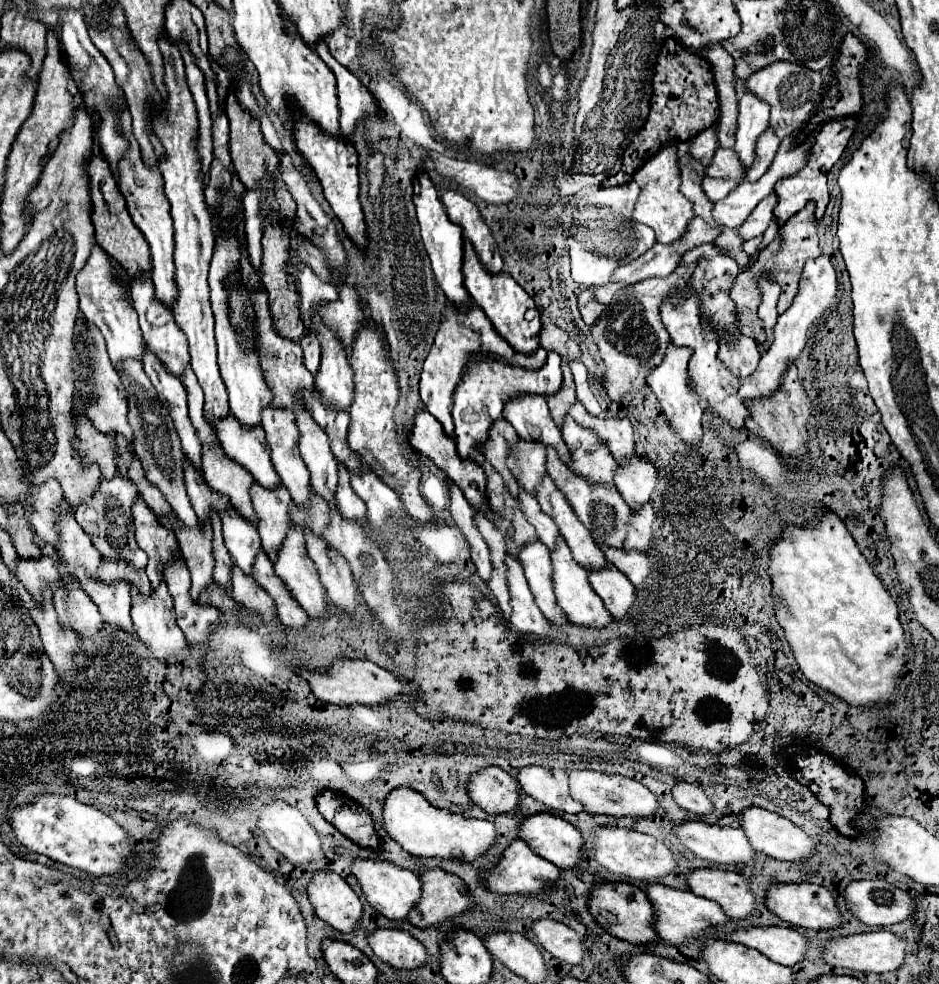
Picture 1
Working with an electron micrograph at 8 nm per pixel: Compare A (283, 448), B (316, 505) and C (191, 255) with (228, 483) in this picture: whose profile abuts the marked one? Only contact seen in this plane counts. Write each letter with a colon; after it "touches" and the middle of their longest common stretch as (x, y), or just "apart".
A: apart
B: apart
C: touches (203, 394)

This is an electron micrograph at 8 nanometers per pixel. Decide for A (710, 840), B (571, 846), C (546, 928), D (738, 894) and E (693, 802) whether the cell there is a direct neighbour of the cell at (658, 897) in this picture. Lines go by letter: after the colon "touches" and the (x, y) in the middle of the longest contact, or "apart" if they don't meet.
A: apart
B: apart
C: apart
D: touches (710, 900)
E: apart

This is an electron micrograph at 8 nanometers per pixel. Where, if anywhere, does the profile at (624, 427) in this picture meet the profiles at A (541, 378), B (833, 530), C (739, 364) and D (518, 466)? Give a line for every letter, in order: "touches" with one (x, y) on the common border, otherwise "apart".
A: apart
B: apart
C: apart
D: apart

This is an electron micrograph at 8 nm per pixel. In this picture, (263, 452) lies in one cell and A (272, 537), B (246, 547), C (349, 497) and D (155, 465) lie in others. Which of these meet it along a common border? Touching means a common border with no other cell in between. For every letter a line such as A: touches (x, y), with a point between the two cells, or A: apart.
A: touches (267, 488)
B: apart
C: apart
D: apart

